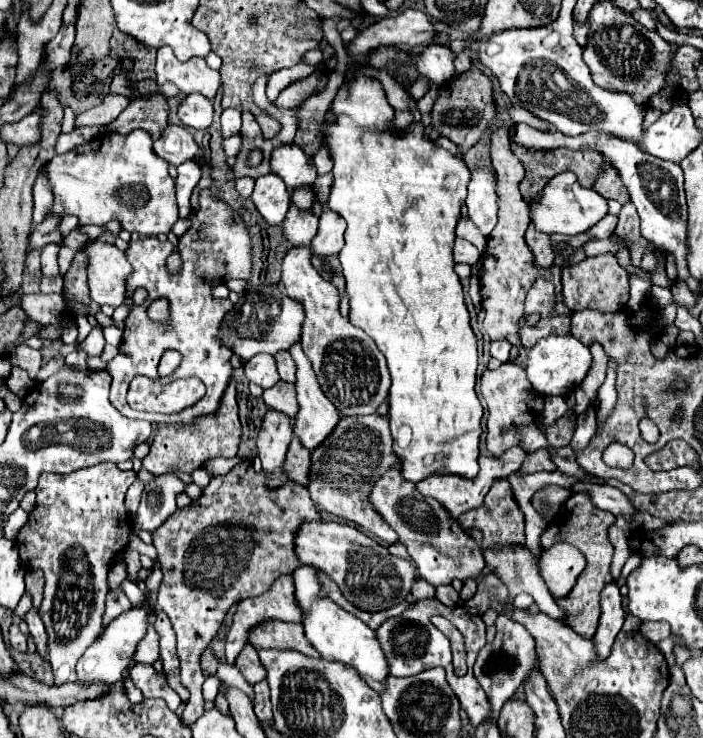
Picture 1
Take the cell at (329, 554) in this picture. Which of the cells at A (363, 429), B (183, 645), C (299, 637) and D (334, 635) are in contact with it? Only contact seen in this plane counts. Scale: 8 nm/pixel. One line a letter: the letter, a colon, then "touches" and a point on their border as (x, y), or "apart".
A: touches (379, 540)
B: touches (296, 535)
C: apart
D: touches (310, 566)

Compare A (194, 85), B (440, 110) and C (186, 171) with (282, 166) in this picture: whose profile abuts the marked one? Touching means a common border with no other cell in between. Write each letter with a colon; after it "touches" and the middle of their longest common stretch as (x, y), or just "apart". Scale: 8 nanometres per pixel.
A: apart
B: apart
C: apart

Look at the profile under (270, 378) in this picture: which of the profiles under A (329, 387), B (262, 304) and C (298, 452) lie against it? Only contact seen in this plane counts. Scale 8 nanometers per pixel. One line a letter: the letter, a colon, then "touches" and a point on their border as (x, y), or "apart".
A: apart
B: touches (261, 352)
C: apart

